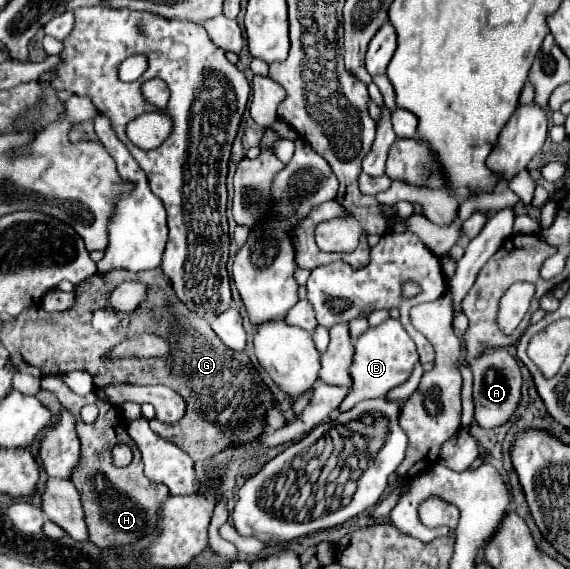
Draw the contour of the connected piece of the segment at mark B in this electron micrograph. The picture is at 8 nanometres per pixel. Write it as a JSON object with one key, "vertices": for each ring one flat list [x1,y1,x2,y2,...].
{"vertices":[[388,319,380,327,368,329,364,335,360,335,354,341,354,357,352,357,352,365,350,365,352,389,346,395,346,399,342,401,340,411,348,411,364,399,384,397,390,389,402,385,410,377,416,363,418,363,416,345,410,339,410,335,402,329,398,319]]}

